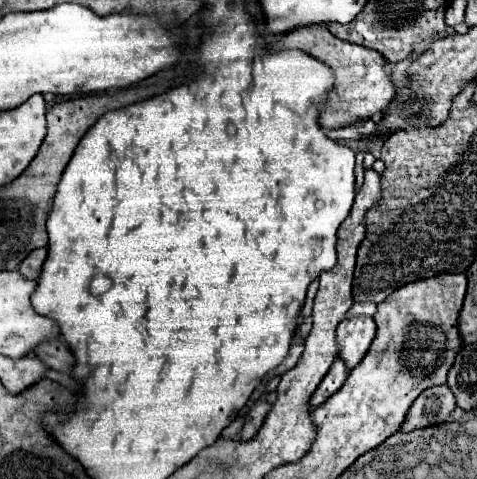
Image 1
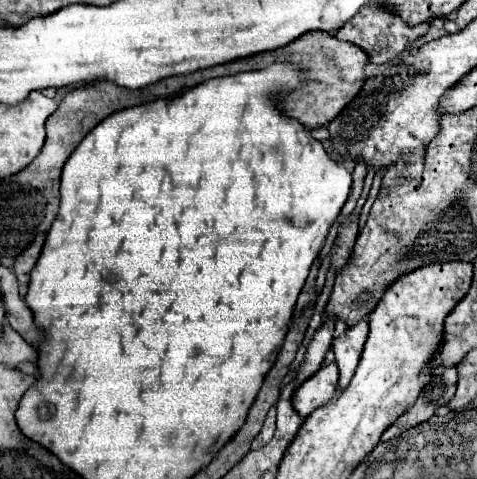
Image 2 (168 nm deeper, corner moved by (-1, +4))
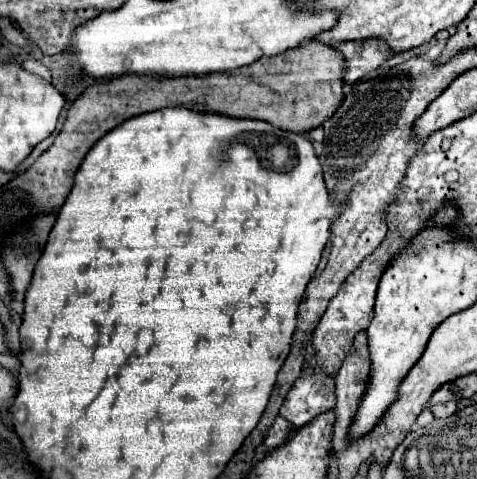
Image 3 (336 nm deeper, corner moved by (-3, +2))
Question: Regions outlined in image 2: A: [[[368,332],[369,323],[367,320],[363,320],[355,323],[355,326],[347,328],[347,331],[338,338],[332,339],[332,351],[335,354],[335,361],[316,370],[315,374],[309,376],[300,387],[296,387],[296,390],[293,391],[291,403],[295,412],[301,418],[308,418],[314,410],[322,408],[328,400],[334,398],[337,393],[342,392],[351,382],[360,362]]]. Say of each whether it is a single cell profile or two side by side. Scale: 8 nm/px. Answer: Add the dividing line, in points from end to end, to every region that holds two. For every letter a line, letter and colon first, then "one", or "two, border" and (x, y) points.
A: two, border (335, 361), (338, 371), (338, 392)

